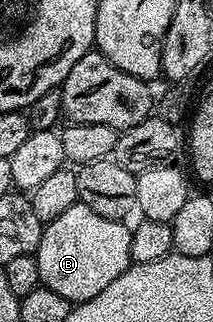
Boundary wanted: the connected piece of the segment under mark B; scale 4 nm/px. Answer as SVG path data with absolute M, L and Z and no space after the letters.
M80 204L67 208L63 216L55 216L42 229L35 255L40 285L65 297L69 304L99 296L131 264L130 227L125 225Z

